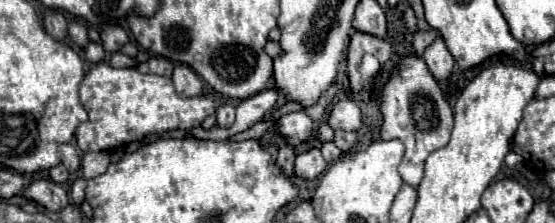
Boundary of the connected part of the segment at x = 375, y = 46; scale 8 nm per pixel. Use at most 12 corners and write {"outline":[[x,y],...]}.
{"outline":[[354,32],[348,46],[348,78],[354,92],[364,88],[360,62],[372,54],[380,64],[390,44],[378,36]]}

